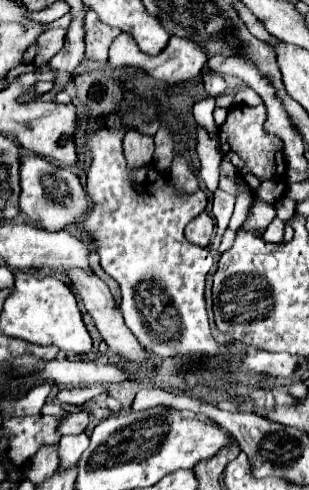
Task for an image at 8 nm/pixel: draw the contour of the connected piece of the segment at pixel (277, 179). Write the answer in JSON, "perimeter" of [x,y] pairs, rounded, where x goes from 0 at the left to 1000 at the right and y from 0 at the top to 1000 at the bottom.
{"perimeter":[[[764,212],[751,224],[738,224],[738,237],[725,253],[712,257],[712,302],[718,310],[751,327],[764,347],[777,351],[783,367],[816,384],[822,400],[841,408],[861,408],[874,416],[893,416],[913,408],[926,388],[926,335],[913,318],[913,286],[900,278],[880,278],[854,265],[861,253],[861,220],[854,216],[796,216]]]}

